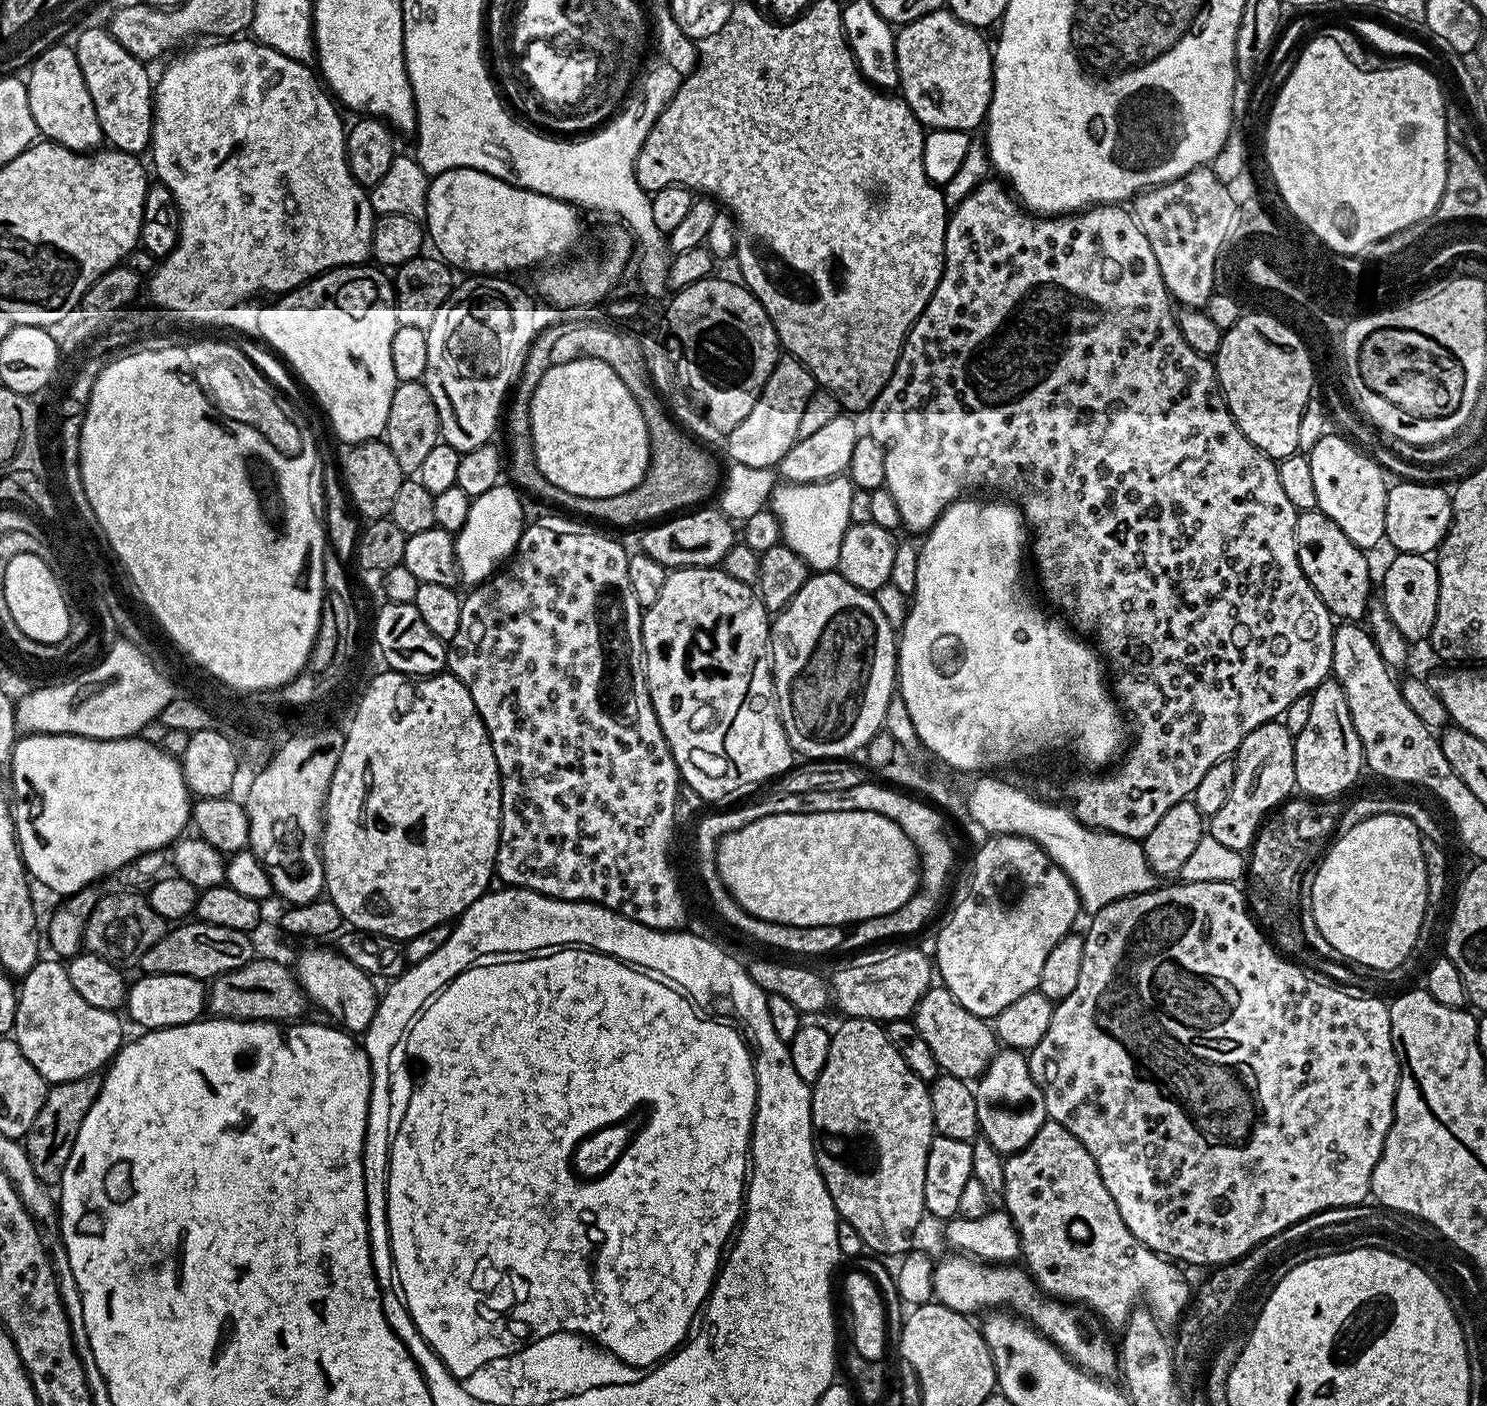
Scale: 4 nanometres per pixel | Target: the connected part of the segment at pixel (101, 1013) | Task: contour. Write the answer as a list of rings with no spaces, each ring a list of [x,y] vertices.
[[[51,959],[37,960],[36,965],[19,981],[20,997],[14,1039],[26,1062],[30,1062],[30,1066],[34,1066],[34,1070],[38,1070],[38,1074],[42,1074],[42,1078],[49,1085],[54,1085],[82,1080],[85,1076],[99,1073],[119,1052],[120,1045],[125,1043],[126,1035],[124,1036],[124,1028],[120,1025],[119,1015],[110,1010],[98,1010],[98,1006],[90,1006],[90,1002],[86,1002],[86,998],[82,998],[82,994],[74,990],[67,967],[59,959]]]

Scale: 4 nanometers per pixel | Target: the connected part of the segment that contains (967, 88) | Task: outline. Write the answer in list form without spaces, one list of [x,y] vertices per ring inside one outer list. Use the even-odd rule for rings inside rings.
[[[937,10],[927,12],[917,20],[903,25],[896,32],[896,53],[898,54],[899,91],[925,129],[941,128],[971,133],[985,123],[990,98],[992,97],[993,49],[984,41],[985,33],[962,22],[953,12]]]

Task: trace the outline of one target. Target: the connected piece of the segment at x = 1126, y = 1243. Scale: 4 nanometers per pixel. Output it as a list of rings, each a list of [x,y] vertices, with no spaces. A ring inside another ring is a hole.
[[[1044,1123],[1024,1149],[1005,1159],[1004,1173],[1006,1174],[1006,1190],[1004,1191],[1003,1207],[1012,1217],[1016,1233],[1020,1236],[1020,1255],[1023,1267],[1032,1275],[1032,1279],[1035,1280],[1041,1292],[1058,1300],[1075,1302],[1085,1309],[1088,1307],[1090,1311],[1097,1312],[1106,1323],[1117,1324],[1117,1326],[1128,1323],[1128,1315],[1141,1301],[1164,1326],[1172,1323],[1175,1325],[1189,1311],[1194,1292],[1192,1288],[1188,1289],[1187,1278],[1176,1269],[1179,1267],[1175,1263],[1165,1262],[1158,1253],[1152,1252],[1147,1246],[1140,1244],[1138,1238],[1134,1238],[1134,1234],[1130,1234],[1130,1230],[1126,1230],[1126,1222],[1122,1222],[1122,1214],[1118,1214],[1118,1206],[1114,1206],[1114,1198],[1110,1198],[1110,1190],[1106,1190],[1106,1182],[1102,1182],[1102,1174],[1098,1174],[1098,1166],[1094,1162],[1094,1158],[1090,1158],[1086,1146],[1082,1142],[1078,1142],[1078,1138],[1074,1138],[1074,1134],[1070,1134],[1070,1130],[1066,1130],[1060,1124]]]

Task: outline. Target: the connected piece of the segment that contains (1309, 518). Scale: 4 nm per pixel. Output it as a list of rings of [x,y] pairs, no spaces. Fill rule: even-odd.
[[[1319,510],[1301,512],[1296,517],[1294,542],[1302,574],[1314,586],[1318,598],[1327,606],[1333,617],[1344,622],[1360,622],[1370,607],[1368,595],[1372,592],[1372,572],[1368,569],[1365,549],[1359,548],[1328,515]]]

